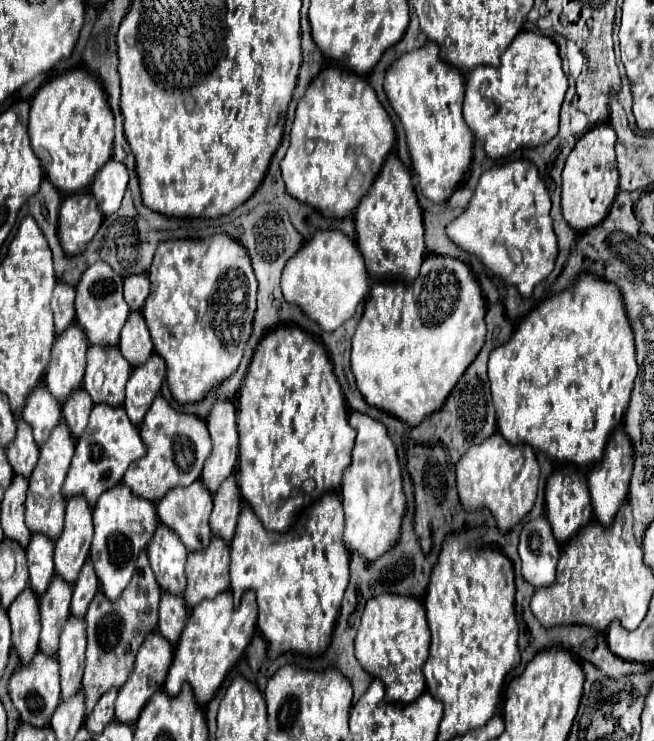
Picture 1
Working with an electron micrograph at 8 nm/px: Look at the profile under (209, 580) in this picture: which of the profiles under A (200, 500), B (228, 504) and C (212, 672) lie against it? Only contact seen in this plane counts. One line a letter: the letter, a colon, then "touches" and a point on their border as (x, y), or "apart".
A: touches (202, 549)
B: touches (222, 539)
C: touches (208, 598)

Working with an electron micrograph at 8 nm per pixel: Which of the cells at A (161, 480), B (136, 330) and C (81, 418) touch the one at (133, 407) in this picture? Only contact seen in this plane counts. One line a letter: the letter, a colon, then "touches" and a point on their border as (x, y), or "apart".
A: touches (148, 410)
B: touches (142, 362)
C: apart

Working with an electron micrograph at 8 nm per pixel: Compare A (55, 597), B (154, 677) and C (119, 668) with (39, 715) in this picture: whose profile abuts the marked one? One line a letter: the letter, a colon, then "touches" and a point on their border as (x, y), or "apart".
A: touches (46, 654)
B: apart
C: apart

